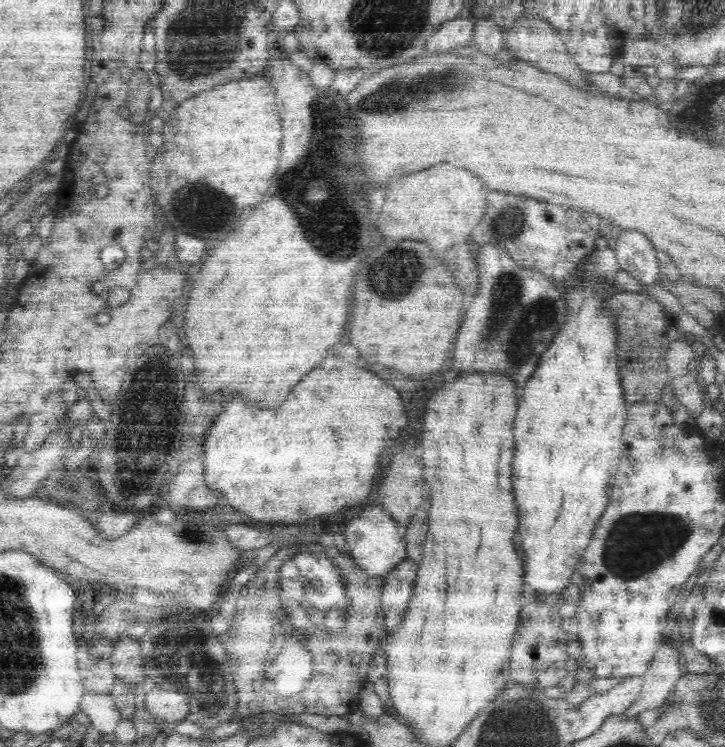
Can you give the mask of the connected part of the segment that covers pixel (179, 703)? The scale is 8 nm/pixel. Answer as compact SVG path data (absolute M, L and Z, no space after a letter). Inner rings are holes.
M149 686L146 689L145 706L154 718L162 718L162 724L172 729L188 716L188 701L176 690L163 690Z

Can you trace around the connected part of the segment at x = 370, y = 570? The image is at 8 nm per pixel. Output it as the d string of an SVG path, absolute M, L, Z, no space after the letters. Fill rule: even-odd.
M380 506L373 508L368 514L354 518L352 522L344 525L343 535L349 554L356 565L370 577L385 577L392 573L403 561L407 559L407 545L403 528Z

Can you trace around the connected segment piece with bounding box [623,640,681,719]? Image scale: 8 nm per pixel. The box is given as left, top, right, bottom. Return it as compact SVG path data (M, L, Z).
M664 642L656 649L654 658L648 665L648 670L642 674L642 690L635 703L632 703L623 715L635 719L640 712L650 709L660 709L668 702L674 692L680 673L679 652L676 642Z

